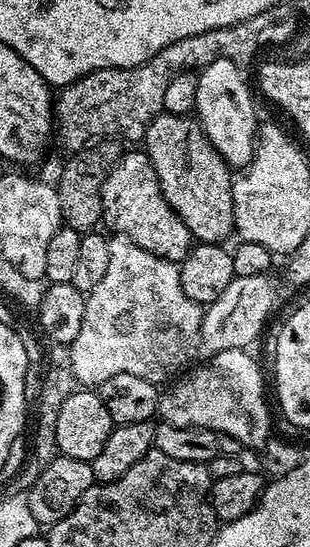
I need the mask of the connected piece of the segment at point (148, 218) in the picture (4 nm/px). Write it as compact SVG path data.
M142 149L128 152L106 172L106 180L102 186L100 219L101 222L106 222L107 232L122 235L128 241L140 245L140 249L169 263L181 264L192 246L190 230L168 205L160 189L156 169L152 169L152 161Z

